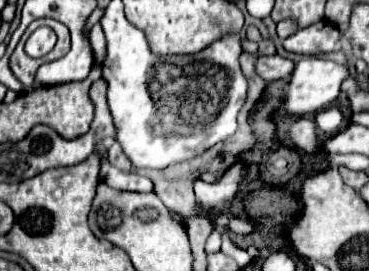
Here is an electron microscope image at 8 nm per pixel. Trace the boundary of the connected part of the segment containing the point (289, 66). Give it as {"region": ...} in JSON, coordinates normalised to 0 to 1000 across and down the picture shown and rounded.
{"region":[[[734,203],[734,210],[702,210],[696,225],[696,269],[724,299],[740,306],[751,292],[778,292],[789,284],[799,255],[799,232],[783,218],[767,218],[762,203]]]}

